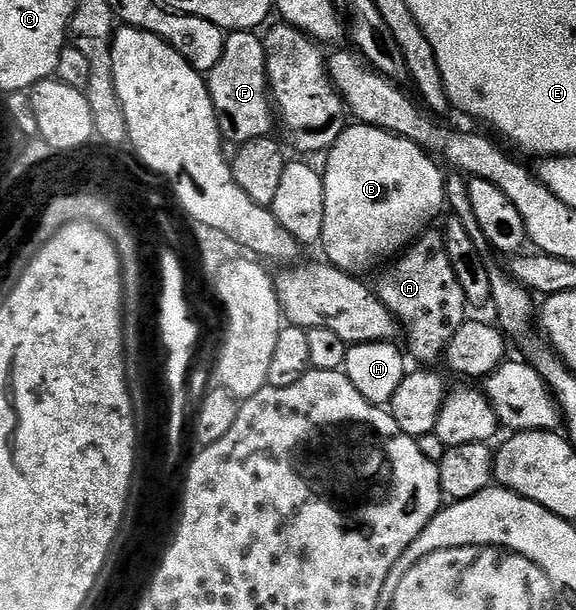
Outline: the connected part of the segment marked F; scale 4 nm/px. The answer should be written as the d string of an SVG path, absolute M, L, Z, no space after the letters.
M248 30L226 33L223 56L219 64L209 71L207 85L222 139L240 144L270 137L272 130L269 129L275 126L275 107L271 101L265 67L265 44L256 33Z

